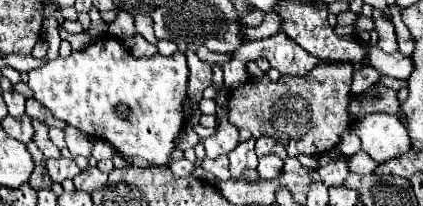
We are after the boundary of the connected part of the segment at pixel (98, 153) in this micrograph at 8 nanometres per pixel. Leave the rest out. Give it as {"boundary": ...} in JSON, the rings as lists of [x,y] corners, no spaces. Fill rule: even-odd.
{"boundary":[[[96,139],[92,148],[92,156],[97,160],[111,159],[115,154],[115,149],[112,145],[101,139]]]}

